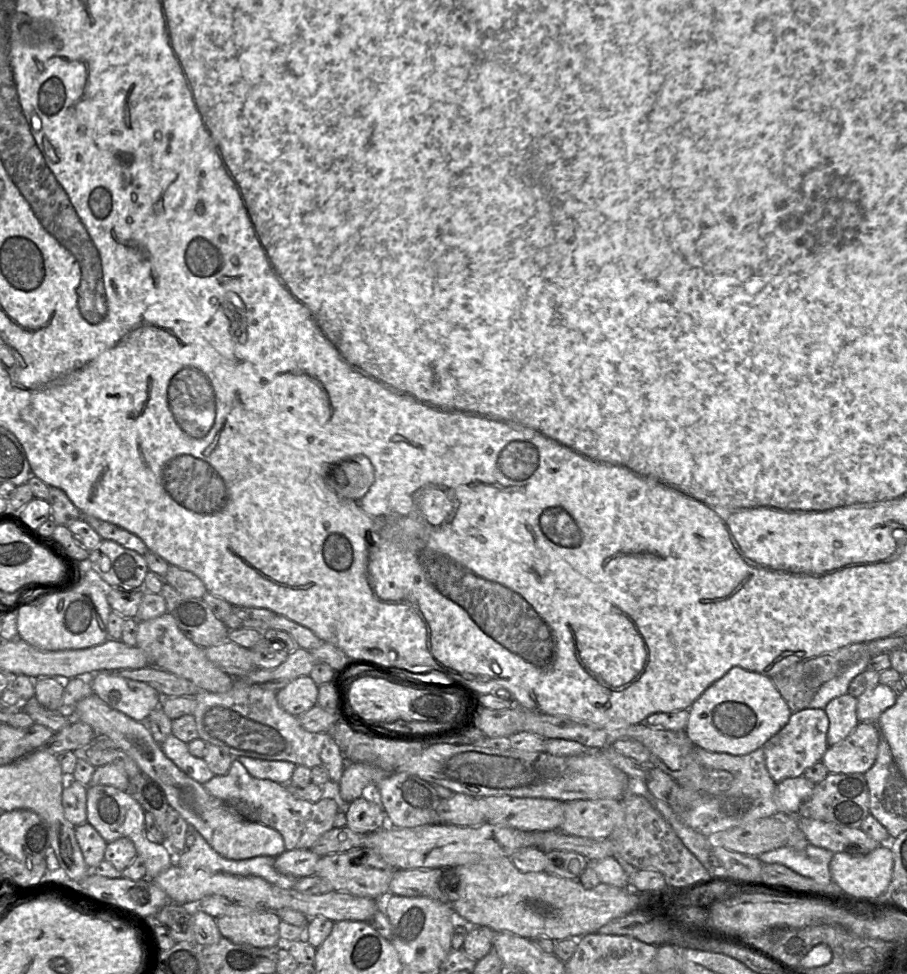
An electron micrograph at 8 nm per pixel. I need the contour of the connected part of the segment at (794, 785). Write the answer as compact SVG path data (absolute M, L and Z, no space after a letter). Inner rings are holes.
M798 776L778 782L774 794L774 801L780 813L797 814L799 807L813 793L815 784Z

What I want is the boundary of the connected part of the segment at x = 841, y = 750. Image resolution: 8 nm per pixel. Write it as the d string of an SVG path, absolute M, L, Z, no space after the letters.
M859 722L844 740L827 748L821 761L830 773L865 773L876 761L879 739L875 723Z

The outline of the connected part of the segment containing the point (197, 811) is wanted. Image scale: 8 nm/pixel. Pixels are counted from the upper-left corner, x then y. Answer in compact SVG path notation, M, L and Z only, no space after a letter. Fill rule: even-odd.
M94 693L77 703L74 717L90 725L97 735L105 735L112 739L119 749L134 759L140 770L162 787L168 804L222 857L230 860L244 860L257 856L277 857L286 850L283 837L277 830L246 819L234 807L211 795L202 784L180 770L154 740L145 722L135 721L111 708Z

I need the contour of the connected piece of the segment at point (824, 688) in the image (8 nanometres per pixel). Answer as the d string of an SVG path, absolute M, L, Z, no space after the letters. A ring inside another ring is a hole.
M864 656L846 668L841 674L824 683L815 693L808 705L810 709L825 709L834 698L848 693L853 678L862 673L873 656Z

